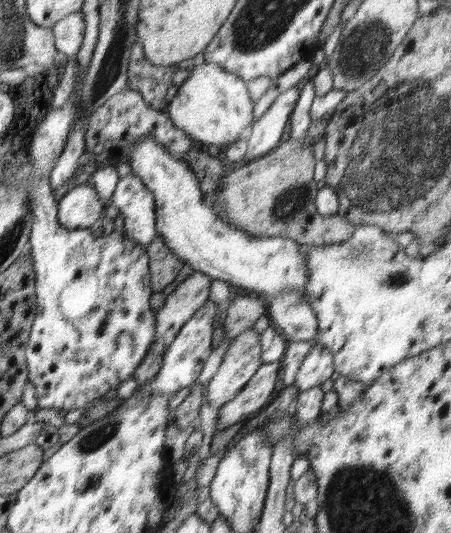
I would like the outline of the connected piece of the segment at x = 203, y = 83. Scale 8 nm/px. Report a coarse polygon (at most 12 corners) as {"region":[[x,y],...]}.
{"region":[[198,59],[166,105],[175,127],[223,149],[253,121],[248,85]]}

